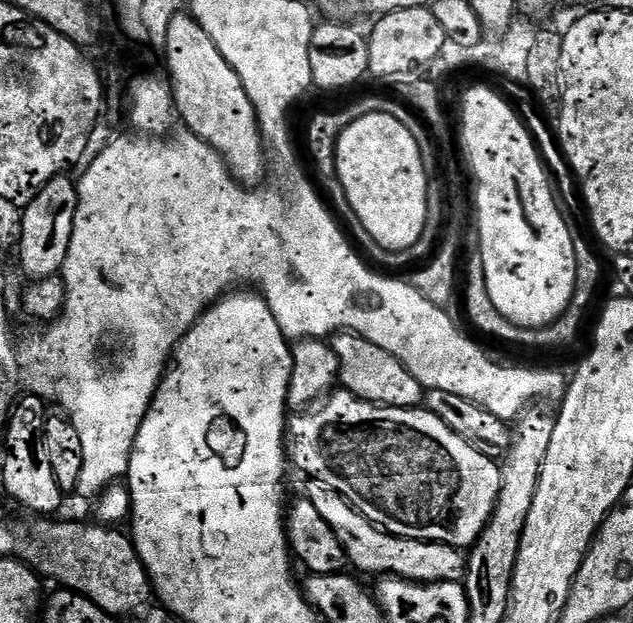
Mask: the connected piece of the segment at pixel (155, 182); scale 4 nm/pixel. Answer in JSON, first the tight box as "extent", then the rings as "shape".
{"extent":[28,132,566,500],"shape":[[[181,132],[181,134],[176,134],[173,136],[169,142],[147,142],[147,137],[136,136],[140,138],[119,138],[119,136],[113,137],[112,140],[105,147],[104,151],[101,154],[95,155],[83,167],[84,175],[81,178],[78,178],[78,185],[76,191],[78,192],[78,208],[76,209],[76,215],[74,216],[74,232],[70,236],[70,248],[68,249],[68,255],[64,261],[64,268],[62,271],[62,277],[64,279],[64,287],[66,288],[66,296],[64,297],[64,309],[59,318],[55,322],[51,323],[47,327],[47,331],[52,333],[52,342],[60,342],[60,350],[48,350],[48,354],[44,354],[44,350],[35,349],[36,354],[32,354],[32,358],[28,358],[28,362],[36,362],[36,366],[32,366],[32,378],[40,378],[40,390],[48,390],[45,395],[45,399],[51,400],[56,393],[59,395],[59,405],[62,407],[63,413],[67,417],[71,418],[74,428],[78,428],[78,437],[82,439],[82,476],[78,476],[78,484],[76,485],[76,490],[79,493],[84,493],[89,500],[95,499],[97,496],[104,493],[109,486],[119,483],[121,479],[125,477],[128,473],[128,465],[130,464],[130,456],[132,455],[132,449],[134,448],[134,440],[138,436],[138,428],[141,427],[144,423],[146,412],[150,408],[152,403],[152,397],[156,394],[157,390],[160,388],[160,381],[164,379],[164,375],[170,365],[170,350],[164,347],[164,342],[169,342],[169,344],[175,343],[177,339],[183,335],[184,331],[208,309],[209,306],[213,305],[223,295],[225,292],[231,291],[228,290],[231,286],[236,286],[239,282],[249,282],[252,286],[257,286],[259,293],[264,297],[268,302],[268,307],[272,312],[274,312],[274,320],[278,320],[278,328],[282,328],[285,338],[289,340],[299,340],[302,338],[322,338],[327,339],[329,336],[335,335],[337,332],[351,332],[362,336],[366,340],[370,340],[370,344],[378,344],[378,348],[386,348],[386,352],[390,352],[390,356],[394,356],[397,360],[400,361],[403,366],[409,372],[417,378],[422,385],[424,385],[425,391],[430,390],[441,390],[442,392],[454,392],[454,396],[462,396],[466,400],[471,402],[477,402],[482,408],[486,408],[486,412],[494,412],[494,416],[498,416],[502,421],[511,423],[513,420],[520,417],[525,410],[529,409],[533,405],[532,402],[535,398],[544,398],[549,394],[550,397],[556,398],[555,400],[563,399],[564,392],[566,389],[566,378],[563,378],[560,374],[555,374],[552,370],[527,370],[524,366],[499,366],[492,358],[487,358],[458,327],[452,323],[452,318],[448,315],[449,311],[447,309],[435,306],[430,304],[430,300],[426,300],[426,296],[422,296],[422,292],[418,292],[412,287],[411,281],[404,280],[404,282],[399,282],[396,278],[387,278],[384,274],[375,274],[358,255],[352,251],[352,246],[348,243],[348,238],[346,235],[340,231],[340,226],[338,223],[332,219],[332,214],[330,211],[324,207],[324,202],[322,199],[316,195],[316,190],[303,178],[302,175],[296,174],[292,175],[290,171],[284,170],[280,174],[280,179],[277,180],[276,186],[265,185],[263,188],[249,188],[236,181],[232,176],[232,171],[229,170],[228,166],[224,162],[223,158],[220,157],[218,151],[215,150],[212,146],[207,146],[198,136],[189,134],[187,132]]]}

